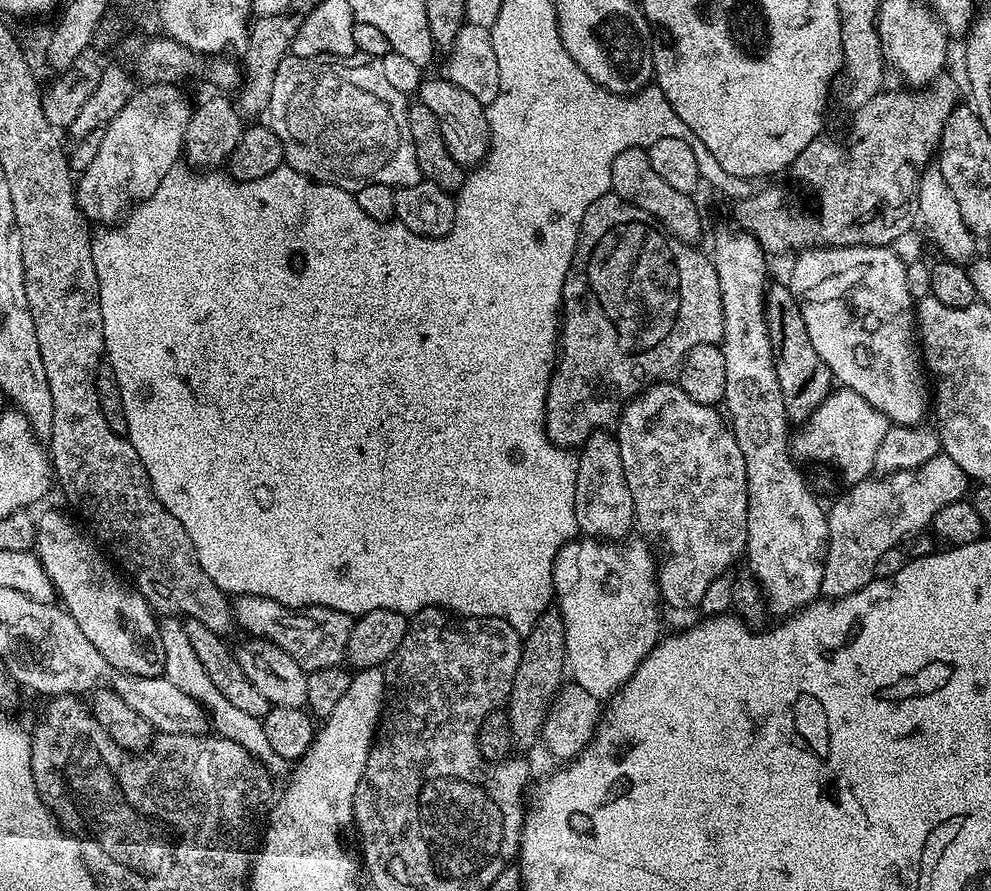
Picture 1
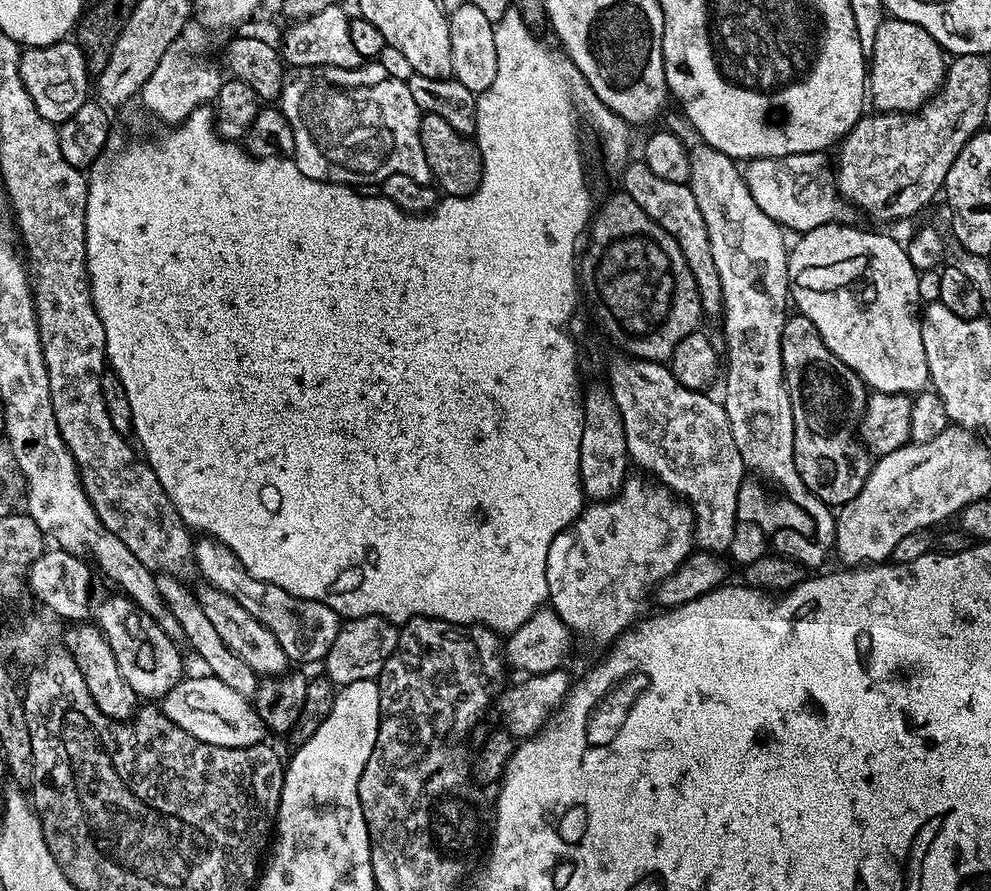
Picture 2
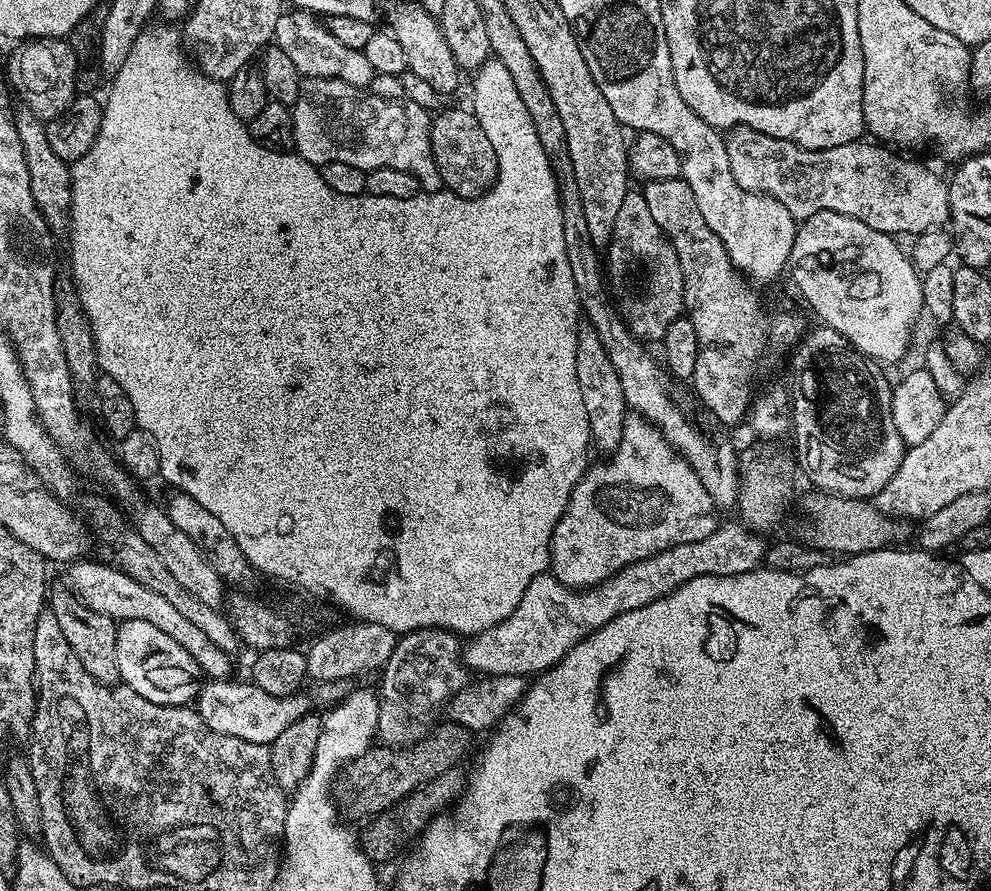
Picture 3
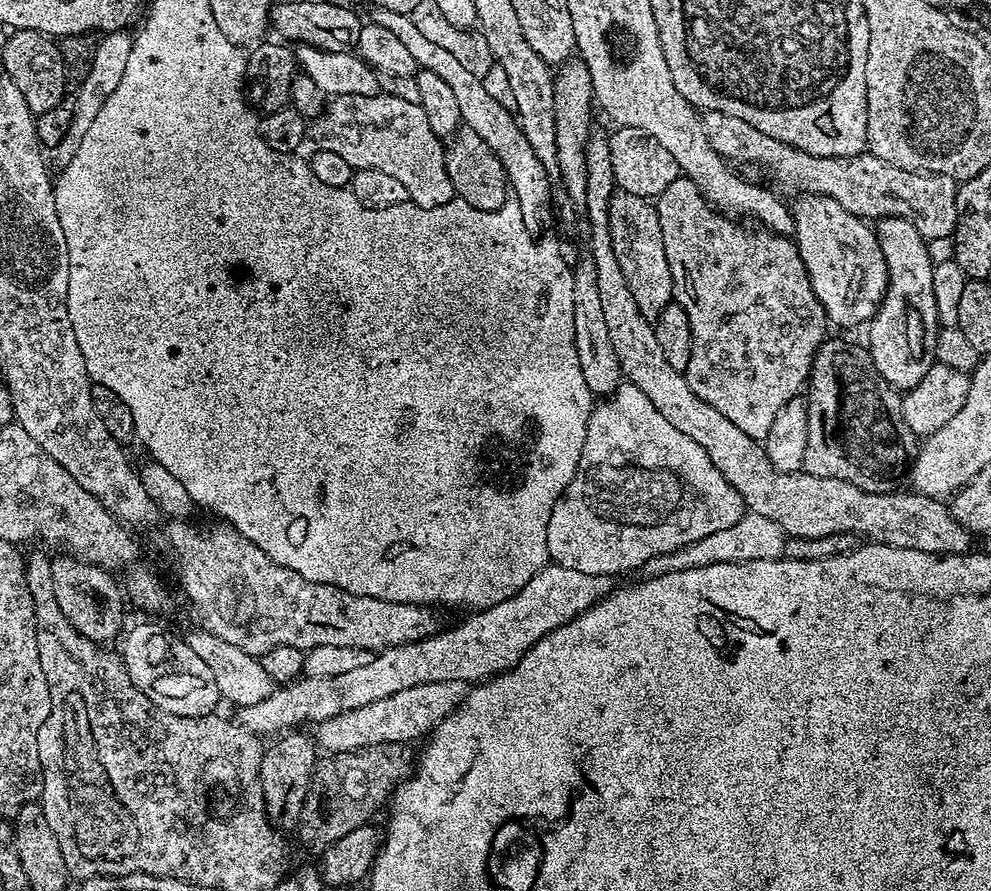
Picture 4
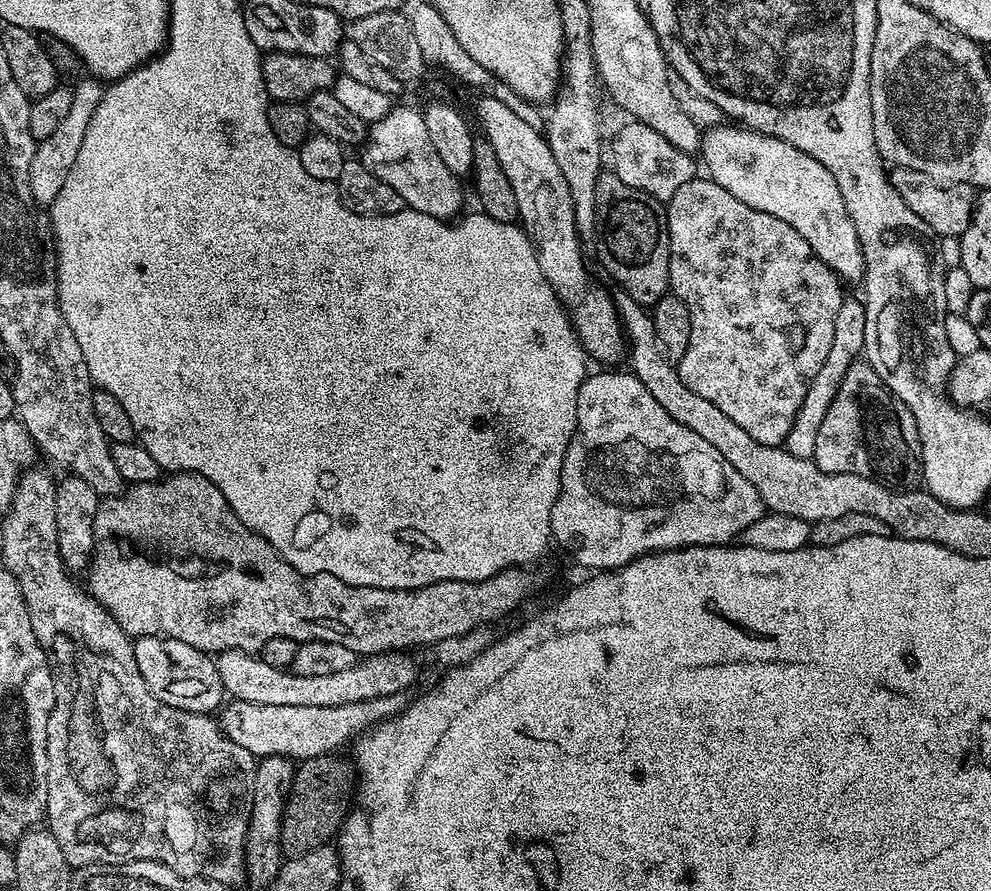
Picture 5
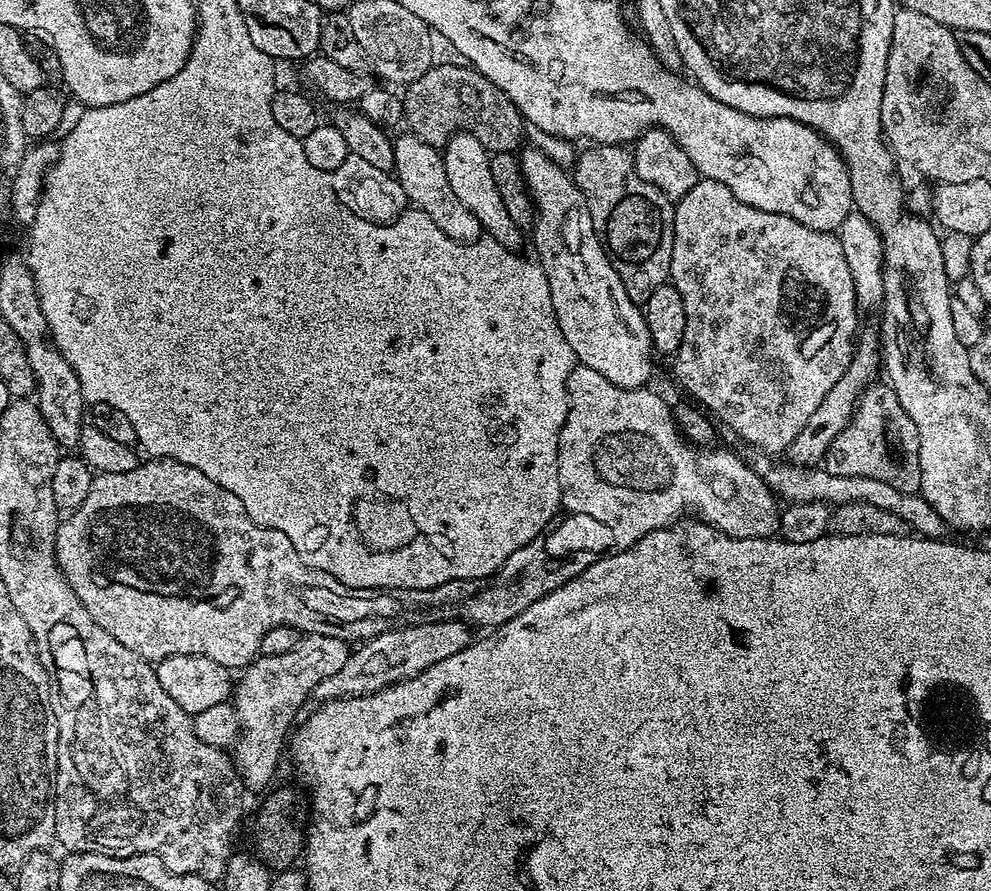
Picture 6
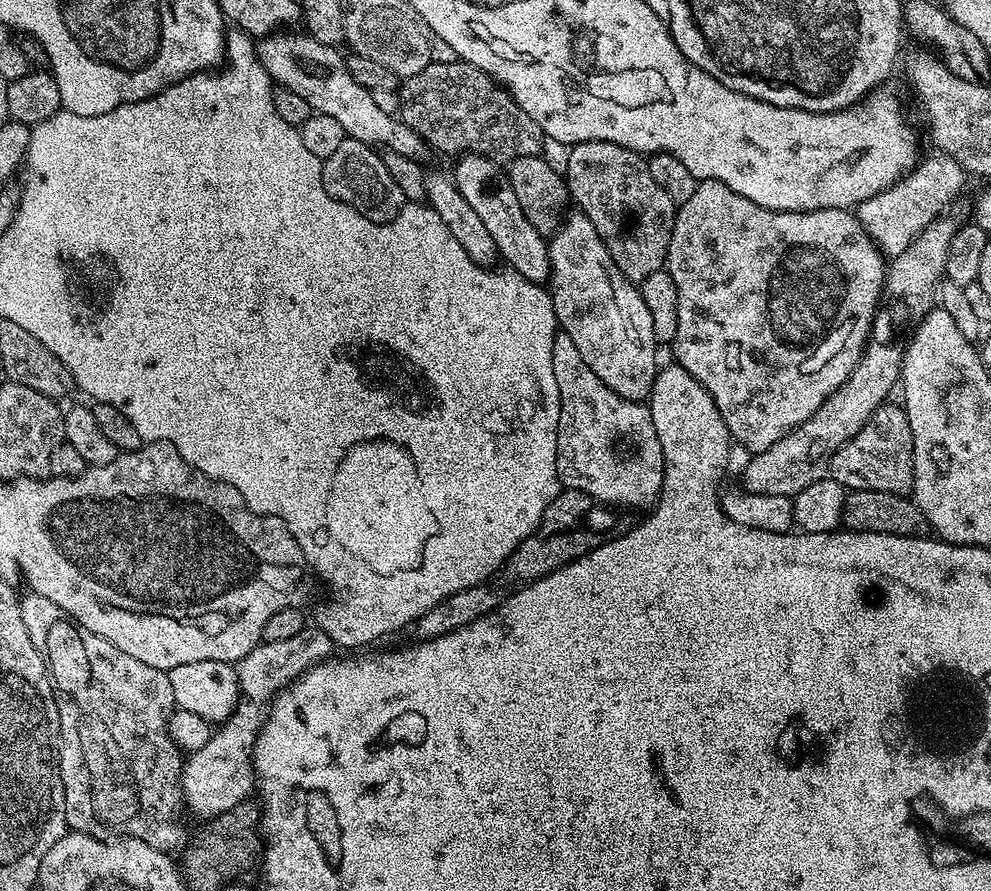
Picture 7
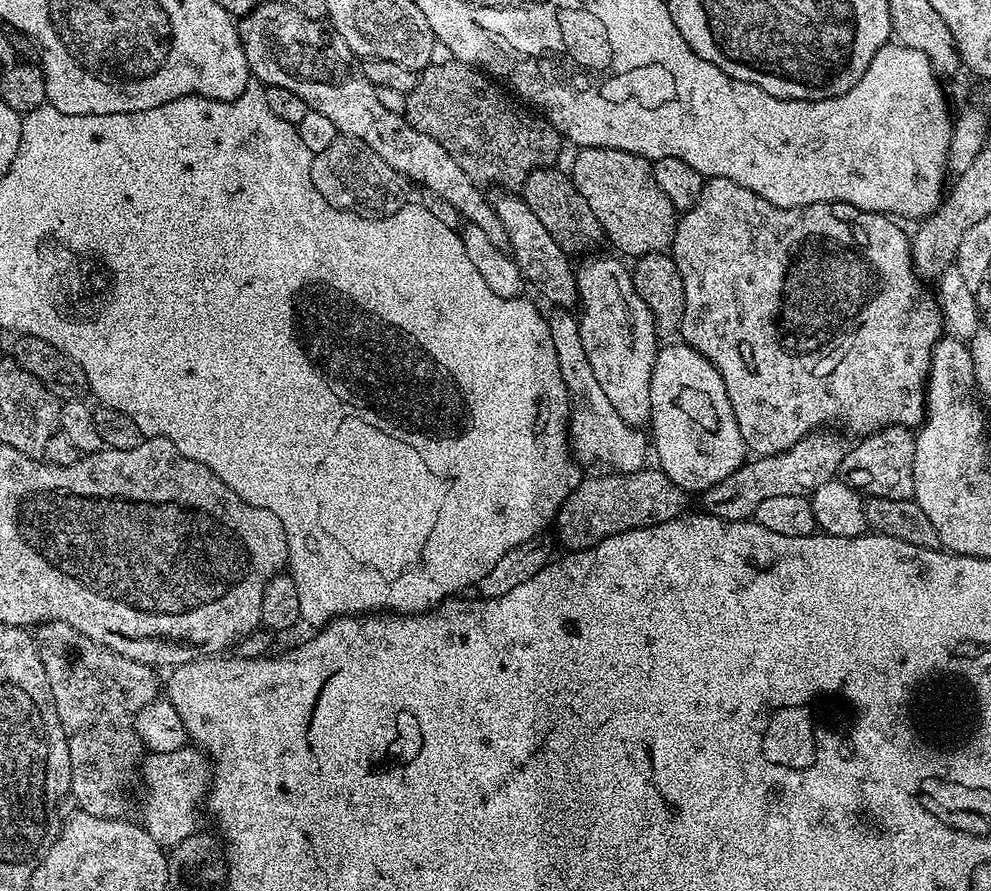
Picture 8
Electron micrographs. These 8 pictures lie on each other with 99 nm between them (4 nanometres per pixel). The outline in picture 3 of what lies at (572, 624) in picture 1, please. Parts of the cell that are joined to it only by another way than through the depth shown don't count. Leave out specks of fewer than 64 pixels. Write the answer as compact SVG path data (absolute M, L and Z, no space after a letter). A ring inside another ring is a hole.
M629 415L624 422L622 442L601 464L593 463L570 494L570 502L554 526L550 549L550 572L567 588L583 590L609 580L628 564L650 558L682 542L698 542L718 527L718 509L698 474L671 442L643 416Z

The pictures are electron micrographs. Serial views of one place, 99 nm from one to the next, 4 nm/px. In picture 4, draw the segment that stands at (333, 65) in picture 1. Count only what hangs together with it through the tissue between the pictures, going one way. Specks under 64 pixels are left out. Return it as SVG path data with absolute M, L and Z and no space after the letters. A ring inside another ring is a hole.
M383 94L333 96L321 115L311 121L310 136L316 139L317 149L339 154L353 170L382 170L382 174L398 178L406 186L411 203L433 208L454 199L450 174L446 174L445 145L430 130L430 121L420 104Z

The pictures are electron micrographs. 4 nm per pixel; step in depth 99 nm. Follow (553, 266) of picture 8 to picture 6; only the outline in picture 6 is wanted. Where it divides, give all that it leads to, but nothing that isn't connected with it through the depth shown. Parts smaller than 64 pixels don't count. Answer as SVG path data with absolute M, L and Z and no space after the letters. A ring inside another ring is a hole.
M456 132L444 143L442 149L446 178L455 196L470 209L470 214L478 218L483 235L490 240L496 240L502 246L513 250L519 249L522 230L506 212L506 205L502 202L502 194L498 194L498 185L494 183L494 174L490 174L492 157L488 149L474 138L469 132Z

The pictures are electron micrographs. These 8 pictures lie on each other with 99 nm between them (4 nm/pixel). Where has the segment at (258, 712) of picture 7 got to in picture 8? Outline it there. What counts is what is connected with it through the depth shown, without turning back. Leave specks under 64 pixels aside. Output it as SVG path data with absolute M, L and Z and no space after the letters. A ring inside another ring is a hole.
M185 746L174 750L173 752L148 752L142 760L142 772L144 768L144 820L142 819L142 826L150 834L150 838L154 838L154 842L158 842L161 848L171 850L178 846L178 842L182 842L193 832L197 831L198 824L196 819L200 816L200 808L202 812L202 805L206 800L206 793L210 787L210 777L212 774L212 766L207 756L195 746Z

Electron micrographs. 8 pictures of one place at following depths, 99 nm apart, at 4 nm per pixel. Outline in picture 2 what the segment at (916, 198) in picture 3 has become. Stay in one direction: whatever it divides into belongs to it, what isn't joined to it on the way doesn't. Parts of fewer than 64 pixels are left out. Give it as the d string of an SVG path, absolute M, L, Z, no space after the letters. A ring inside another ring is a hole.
M803 152L789 156L758 156L743 165L744 185L750 190L758 210L785 230L793 228L796 234L814 230L823 224L848 222L853 209L836 190L833 173L824 165L820 152Z

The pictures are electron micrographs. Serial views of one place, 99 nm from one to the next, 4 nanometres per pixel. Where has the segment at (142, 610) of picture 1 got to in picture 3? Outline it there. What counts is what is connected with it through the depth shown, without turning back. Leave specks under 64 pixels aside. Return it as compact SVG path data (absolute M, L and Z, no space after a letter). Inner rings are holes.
M121 620L116 626L118 638L118 670L120 680L142 698L155 704L188 706L195 701L202 687L202 673L194 658L174 638L162 634L158 626L141 620Z

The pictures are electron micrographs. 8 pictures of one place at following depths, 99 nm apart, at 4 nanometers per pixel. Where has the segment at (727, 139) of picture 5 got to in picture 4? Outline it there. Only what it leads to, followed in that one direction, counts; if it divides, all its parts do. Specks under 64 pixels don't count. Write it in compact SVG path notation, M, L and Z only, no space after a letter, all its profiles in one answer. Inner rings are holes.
M804 194L797 200L800 201L791 205L792 220L796 223L794 239L814 286L814 294L818 294L818 300L822 302L824 312L833 325L841 324L844 328L852 328L860 323L863 325L876 315L888 292L886 258L878 246L875 231L860 217L842 210L842 206L829 196Z

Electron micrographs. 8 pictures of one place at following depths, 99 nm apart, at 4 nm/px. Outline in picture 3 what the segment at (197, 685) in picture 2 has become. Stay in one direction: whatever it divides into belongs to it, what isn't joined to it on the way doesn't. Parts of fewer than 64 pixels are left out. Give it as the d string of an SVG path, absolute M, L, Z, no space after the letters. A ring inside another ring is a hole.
M209 679L201 687L194 707L200 713L202 722L210 726L218 734L230 734L234 738L242 738L246 742L258 742L259 744L272 744L290 722L298 722L298 718L309 715L313 711L312 700L305 694L295 696L275 696L266 694L256 684L245 682L235 684L235 679L227 680Z

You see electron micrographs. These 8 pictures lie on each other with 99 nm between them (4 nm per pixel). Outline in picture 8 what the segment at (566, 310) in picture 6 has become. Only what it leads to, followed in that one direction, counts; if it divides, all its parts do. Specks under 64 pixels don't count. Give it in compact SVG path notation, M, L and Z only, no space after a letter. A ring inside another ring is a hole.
M600 256L576 268L582 346L586 346L586 358L598 386L602 386L602 394L618 410L618 418L643 429L652 418L650 378L658 351L658 333L646 302L634 290L631 271L624 269L623 259L612 256Z

